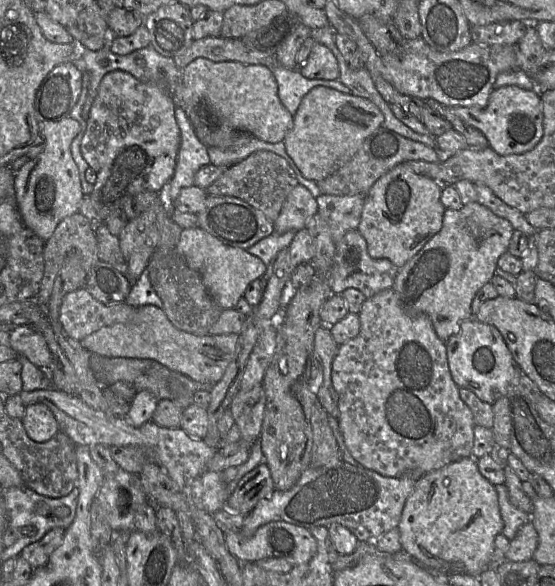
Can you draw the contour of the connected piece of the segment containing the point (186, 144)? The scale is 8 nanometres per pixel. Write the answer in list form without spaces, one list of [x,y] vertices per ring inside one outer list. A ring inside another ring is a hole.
[[[176,107],[175,117],[181,132],[181,145],[178,152],[174,174],[169,182],[166,183],[159,192],[160,200],[163,198],[163,195],[169,195],[171,200],[175,201],[181,189],[194,185],[194,177],[199,169],[210,163],[208,147],[197,137],[194,127],[182,107]]]

